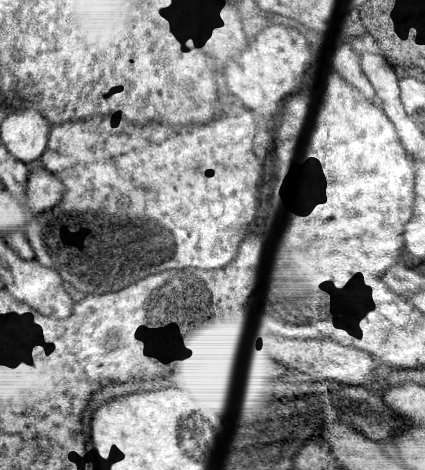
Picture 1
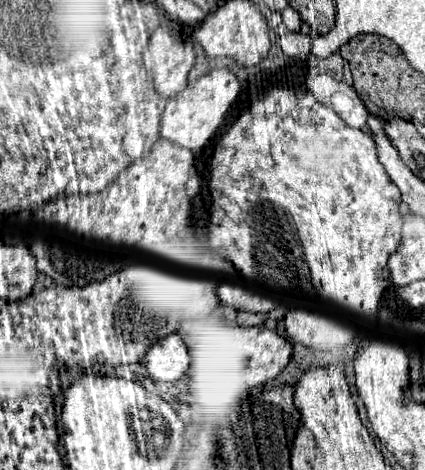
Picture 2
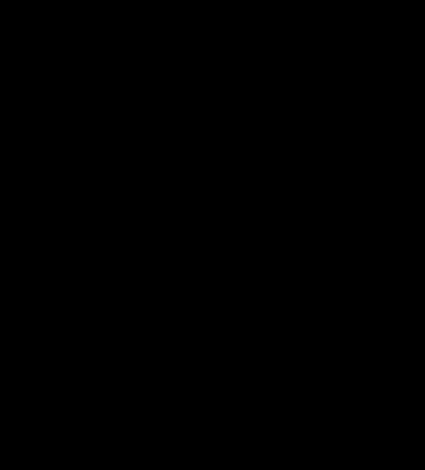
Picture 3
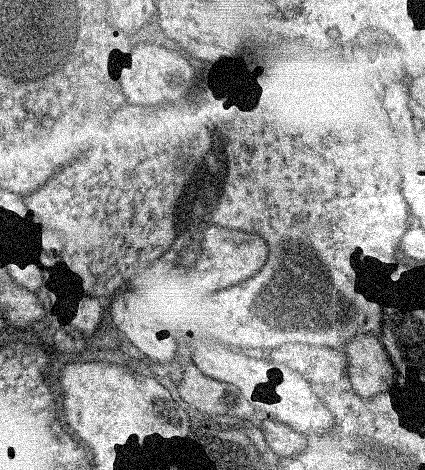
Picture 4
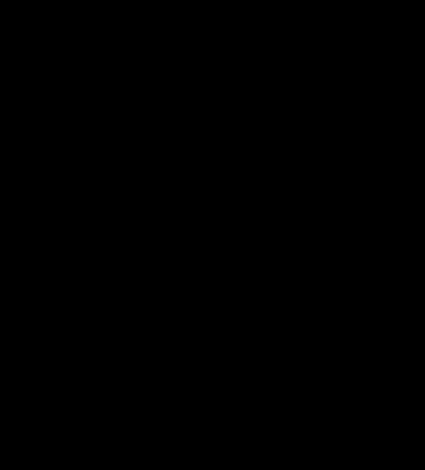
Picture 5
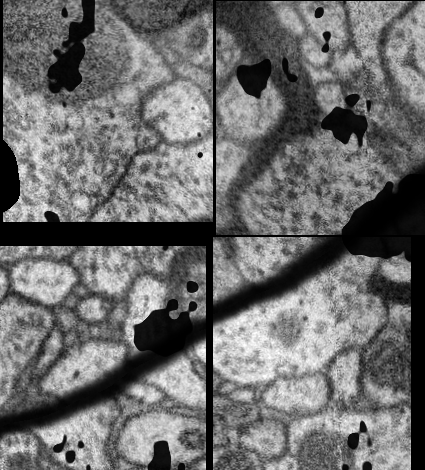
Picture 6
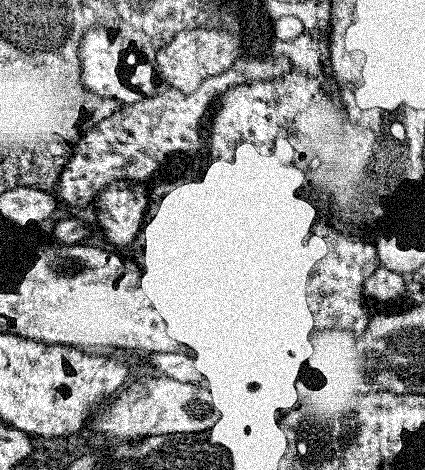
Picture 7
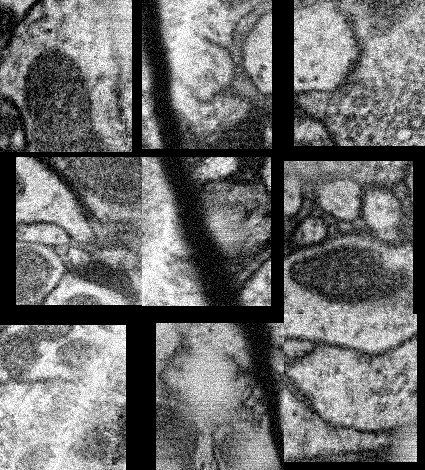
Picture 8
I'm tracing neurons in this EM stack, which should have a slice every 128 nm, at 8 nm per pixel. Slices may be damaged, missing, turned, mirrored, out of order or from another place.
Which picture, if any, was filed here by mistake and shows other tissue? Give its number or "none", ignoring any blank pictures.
none

